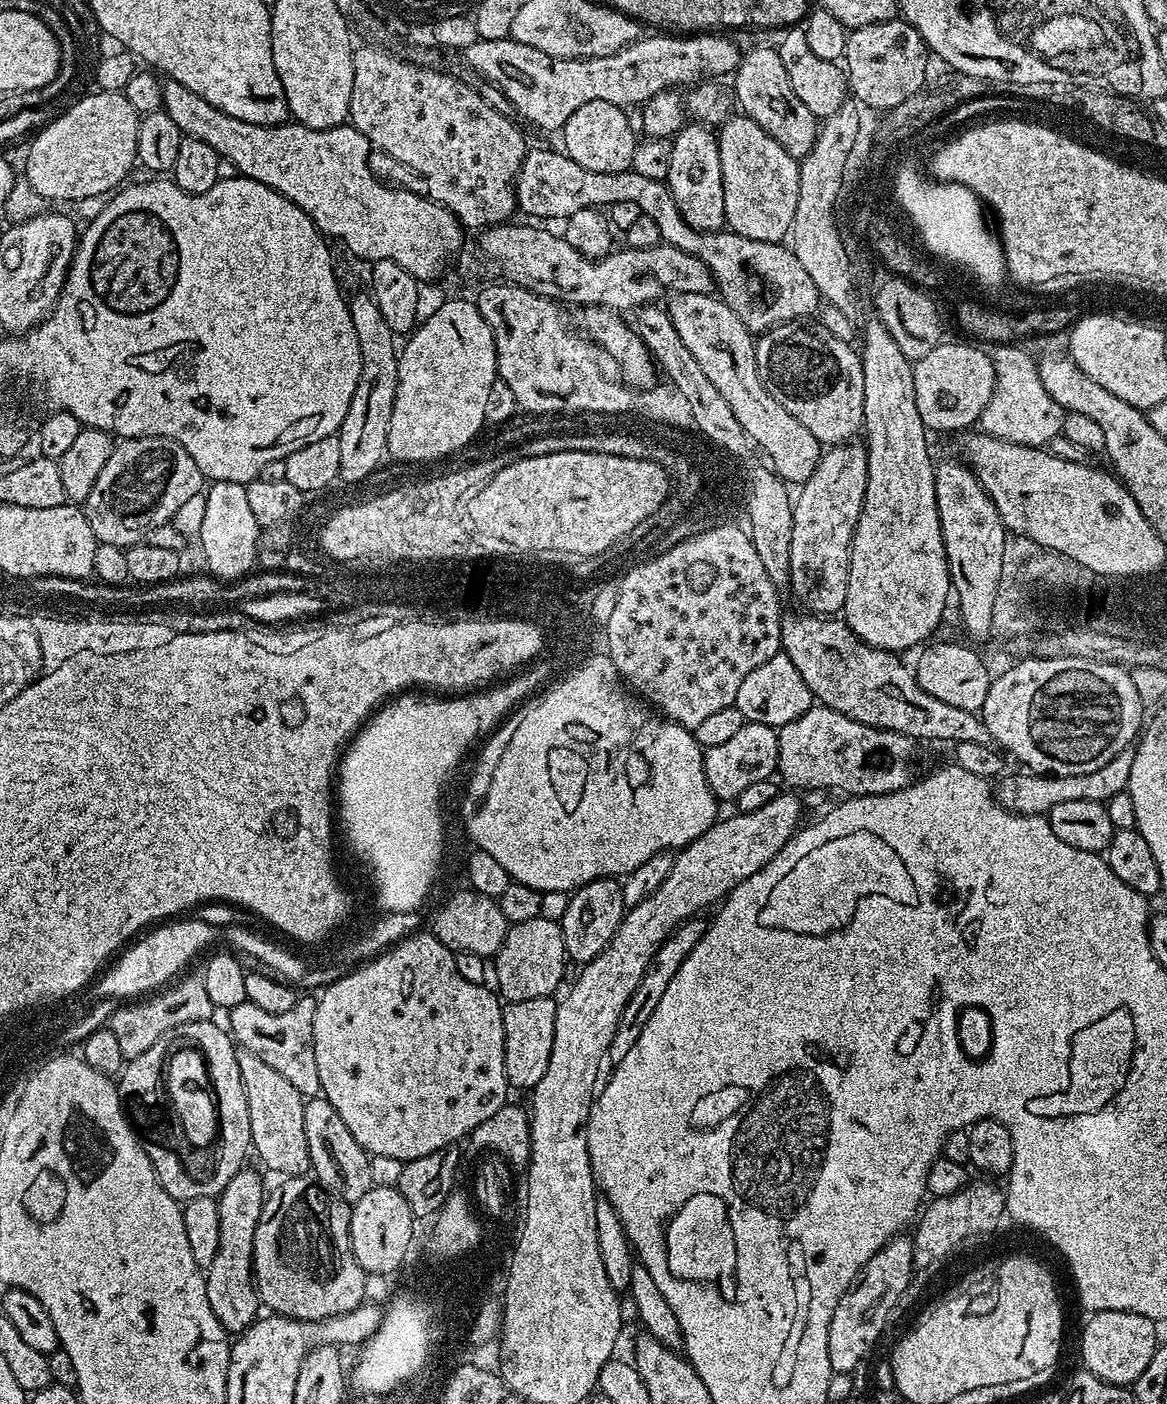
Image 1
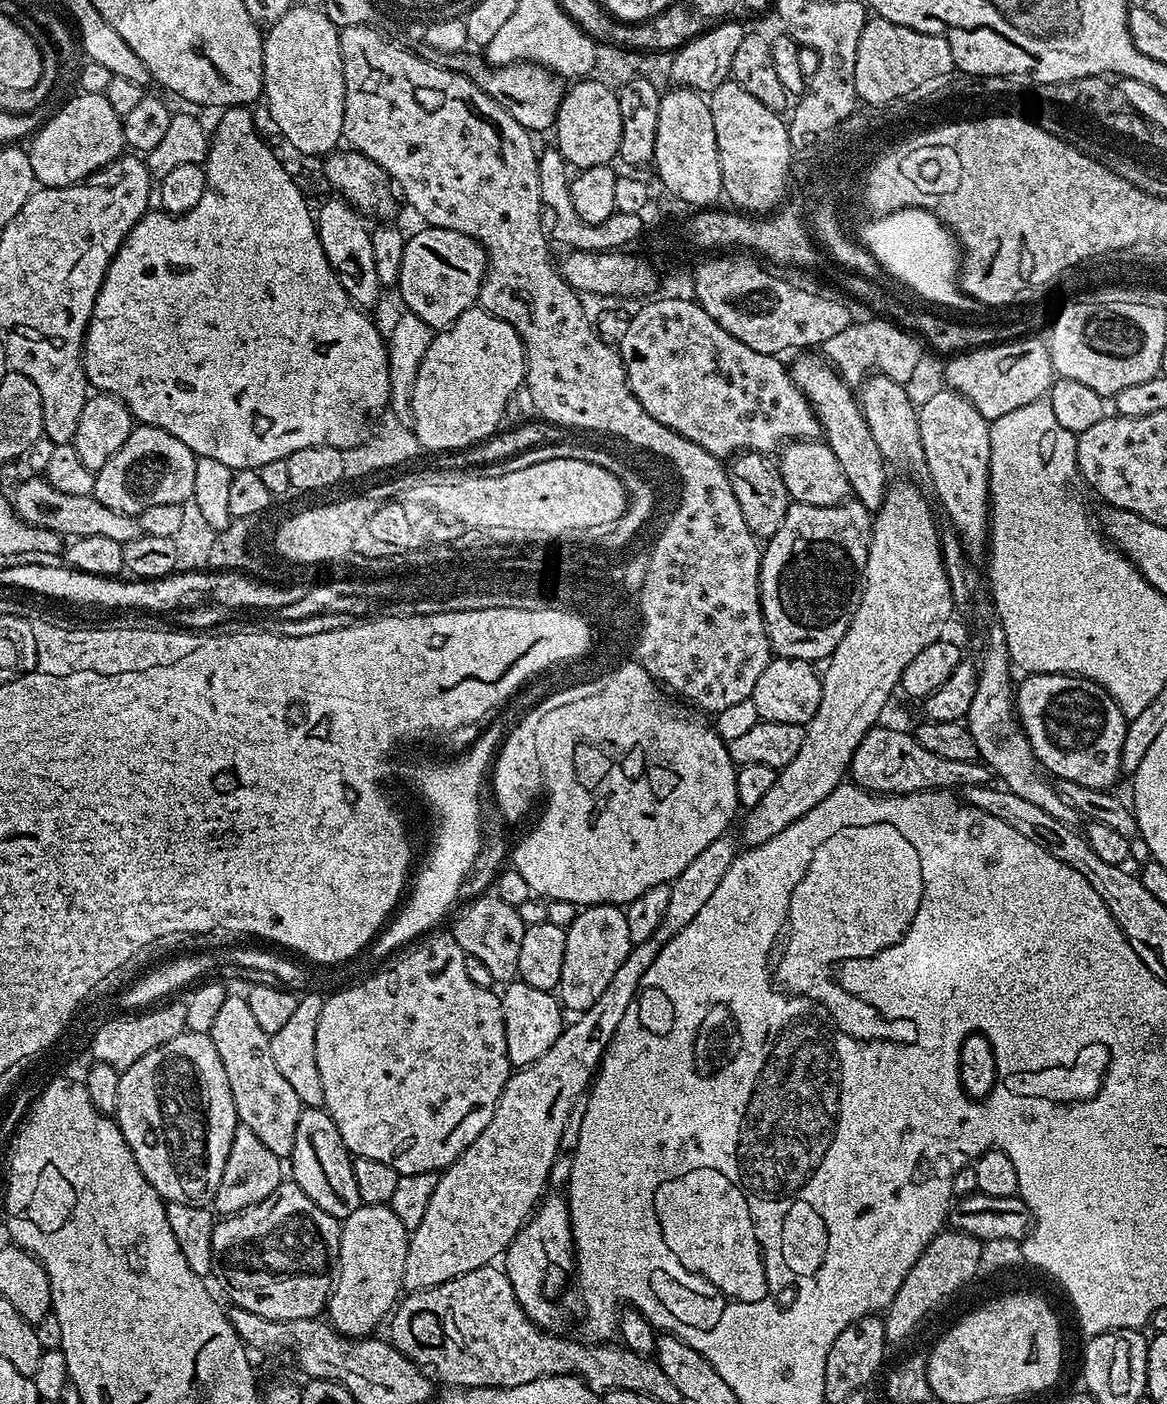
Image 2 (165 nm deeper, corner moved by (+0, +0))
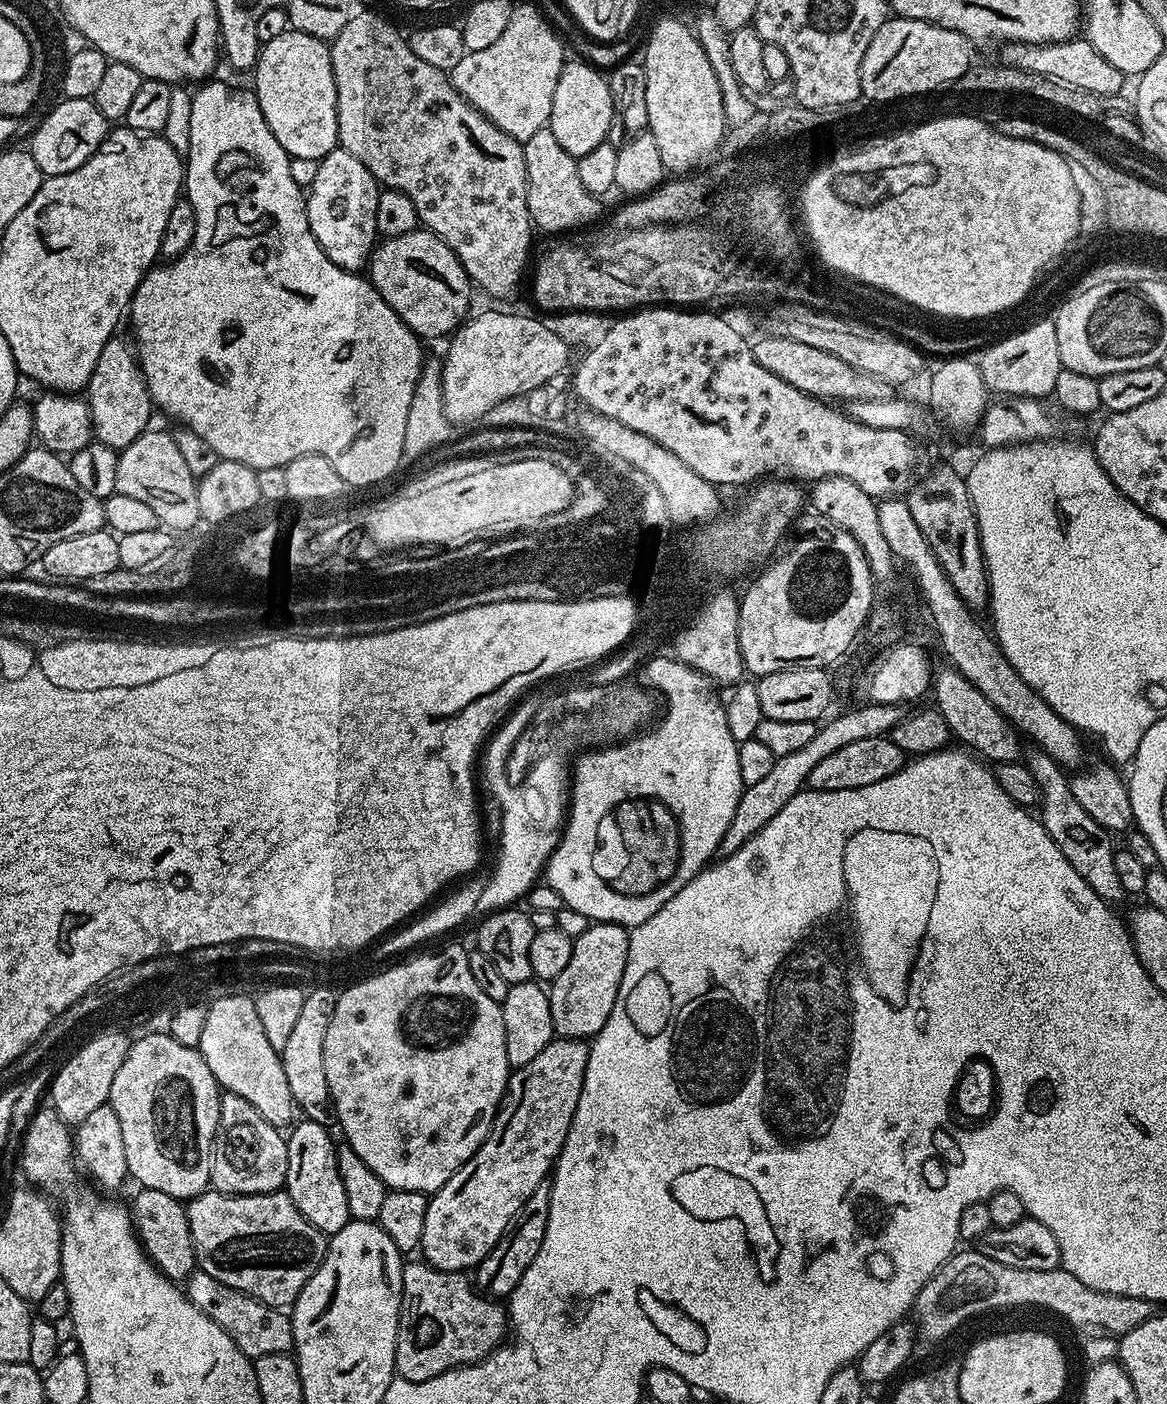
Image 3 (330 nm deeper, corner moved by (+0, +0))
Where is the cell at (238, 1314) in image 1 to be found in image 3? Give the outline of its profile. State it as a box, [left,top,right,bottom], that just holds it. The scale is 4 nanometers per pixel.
[211,1092,288,1196]

